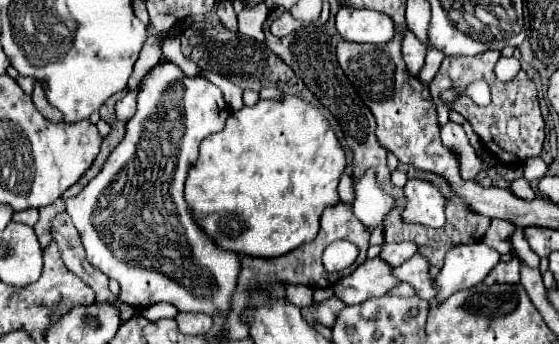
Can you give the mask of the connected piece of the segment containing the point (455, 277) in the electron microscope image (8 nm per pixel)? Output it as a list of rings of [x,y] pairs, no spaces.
[[[486,243],[454,247],[452,251],[448,251],[446,263],[436,277],[438,295],[434,301],[440,303],[460,289],[468,289],[482,283],[488,271],[492,271],[498,261],[500,253],[488,247]]]

